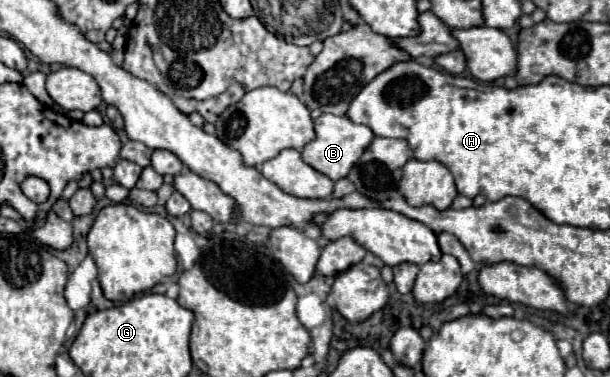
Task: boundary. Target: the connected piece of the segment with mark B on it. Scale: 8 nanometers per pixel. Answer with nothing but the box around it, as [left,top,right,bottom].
[302,114,374,182]

